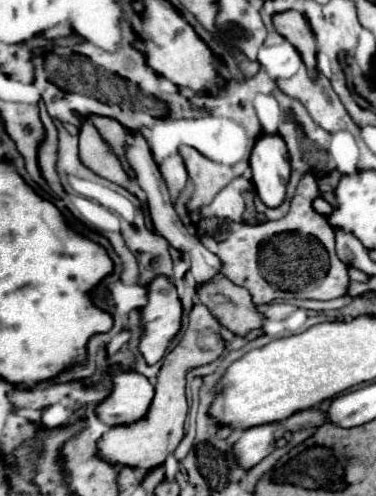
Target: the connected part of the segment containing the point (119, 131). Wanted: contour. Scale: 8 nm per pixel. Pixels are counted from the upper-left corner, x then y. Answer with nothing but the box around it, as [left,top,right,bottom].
[88,115,132,177]

